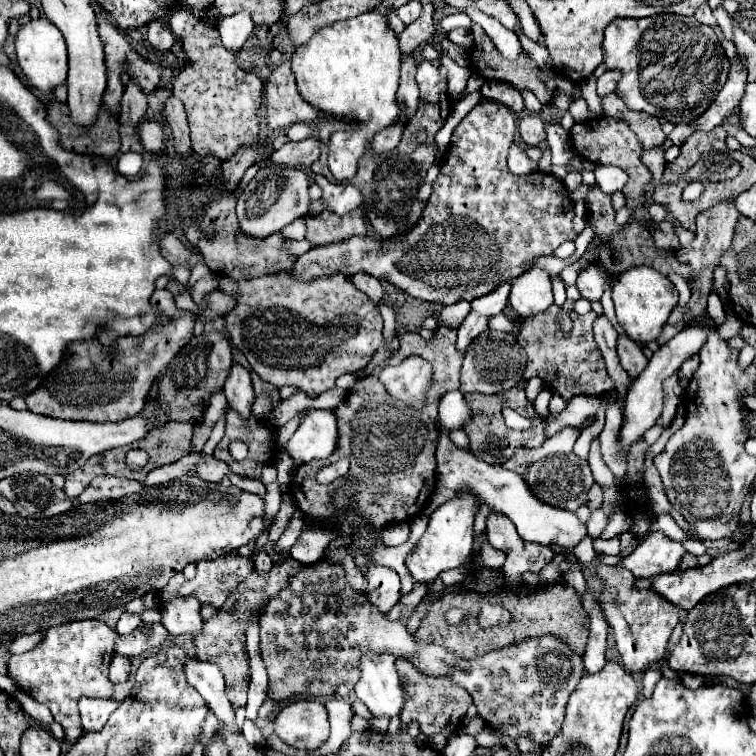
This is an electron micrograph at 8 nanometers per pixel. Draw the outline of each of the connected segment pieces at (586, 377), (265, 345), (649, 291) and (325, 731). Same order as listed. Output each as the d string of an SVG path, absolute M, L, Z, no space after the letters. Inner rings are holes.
M551 305L547 311L539 313L537 317L525 319L521 325L517 341L527 351L529 361L539 361L535 363L533 373L529 369L529 377L537 375L541 379L547 379L551 383L551 389L559 393L565 401L577 395L587 395L587 397L605 395L609 391L609 375L601 351L593 337L593 323L597 319L597 313L589 311L585 315L577 315L575 311L571 311L573 331L569 335L563 335L557 329L557 315L559 315L559 307Z
M287 273L265 275L249 281L221 277L219 289L237 297L237 307L225 315L231 343L247 357L249 367L263 381L275 387L295 385L309 397L319 397L321 393L335 387L335 379L339 375L365 369L373 353L383 347L383 317L379 309L365 293L355 289L351 279L345 275L321 277L307 283L293 281Z
M639 265L631 267L625 273L617 277L613 283L613 303L619 325L625 329L625 333L637 341L637 343L649 343L655 341L661 335L661 329L665 325L665 319L669 319L669 313L677 305L677 289L671 283L669 277L661 275L659 271L653 271L651 265Z
M293 701L275 719L275 733L295 749L313 751L329 739L329 713L319 701Z

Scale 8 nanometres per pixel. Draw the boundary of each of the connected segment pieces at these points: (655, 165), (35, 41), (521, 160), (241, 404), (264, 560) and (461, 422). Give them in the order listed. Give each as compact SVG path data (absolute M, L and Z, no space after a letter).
M651 149L651 151L643 151L641 161L649 167L651 175L653 175L653 185L661 187L663 185L663 171L665 171L665 159L663 159L663 149Z
M39 17L35 21L27 21L15 35L15 51L19 59L19 67L31 87L35 87L41 93L53 93L59 85L67 85L67 45L61 37L61 31L49 23L45 17Z
M517 143L511 145L507 159L509 159L509 171L513 175L529 175L537 171L537 163L533 163Z
M239 361L233 363L233 369L229 371L223 391L227 395L231 409L239 411L243 417L251 415L251 403L255 395L253 395L253 385L251 385L251 371L243 363Z
M259 549L259 553L255 555L253 563L255 563L255 569L257 569L259 573L265 573L265 571L273 565L273 559L271 559L271 555L269 555L265 549Z
M449 391L439 403L439 423L447 433L463 429L469 423L473 411L469 409L461 391Z

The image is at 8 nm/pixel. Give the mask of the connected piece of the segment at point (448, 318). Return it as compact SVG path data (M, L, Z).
M462 300L453 305L446 305L439 311L439 325L461 325L461 319L464 319L470 311L470 302Z

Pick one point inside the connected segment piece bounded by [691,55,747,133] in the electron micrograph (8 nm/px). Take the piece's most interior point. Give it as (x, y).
(730, 96)

